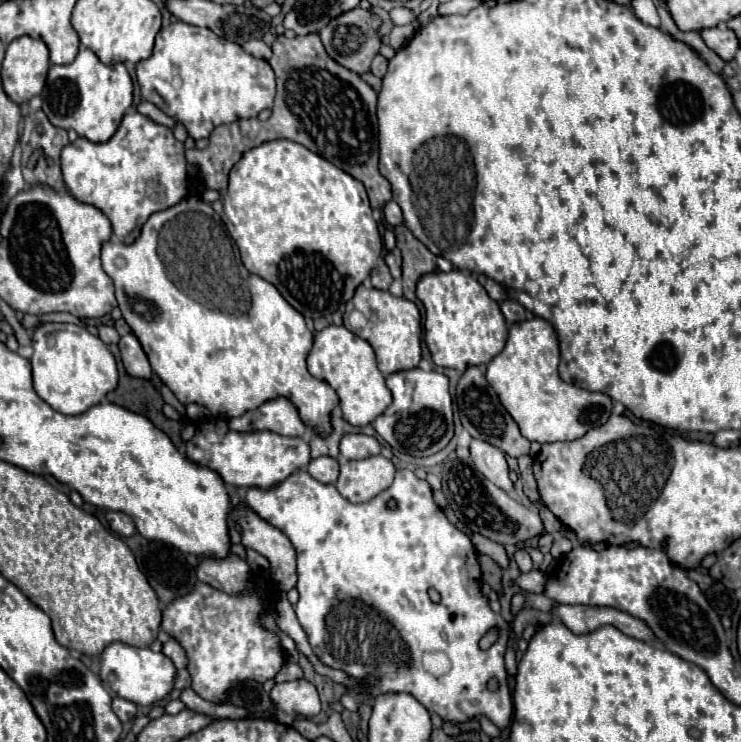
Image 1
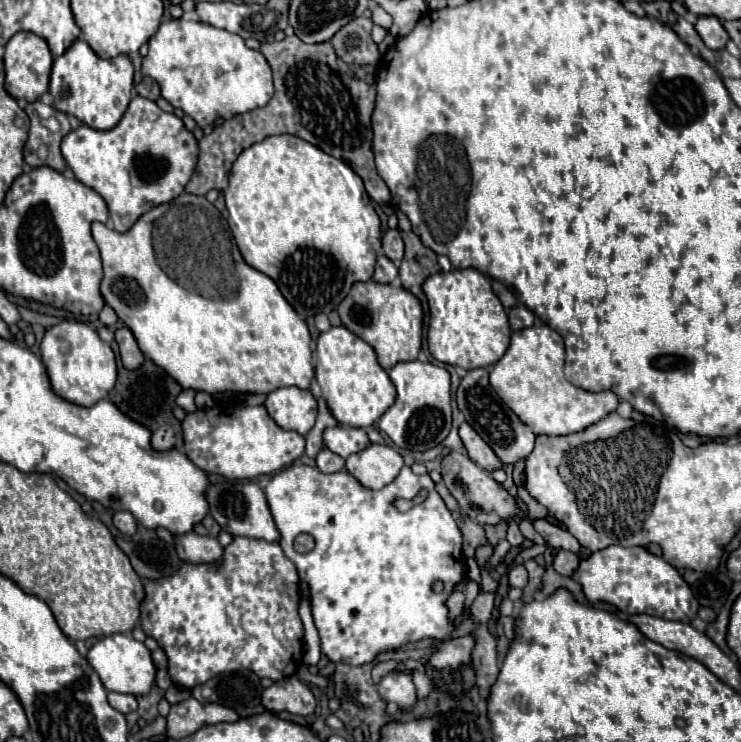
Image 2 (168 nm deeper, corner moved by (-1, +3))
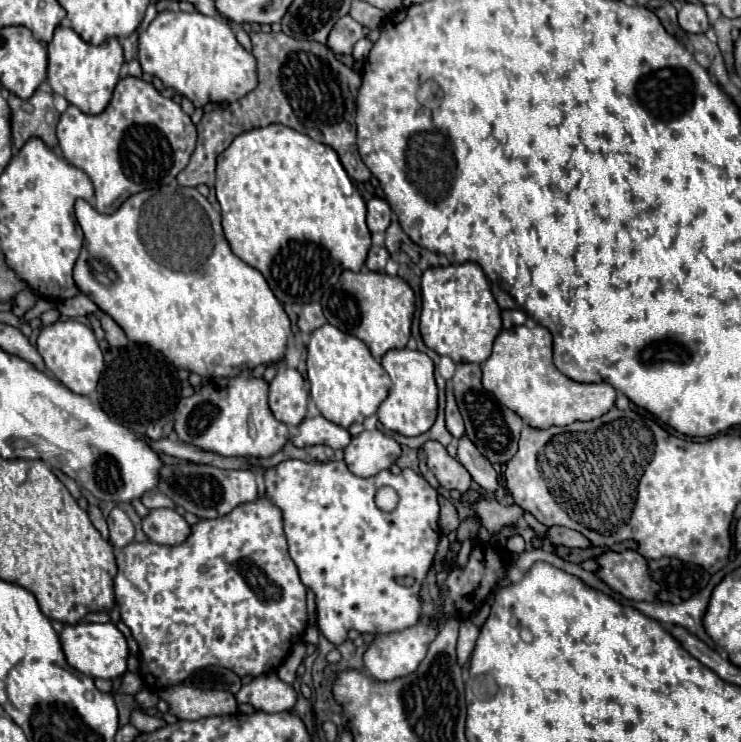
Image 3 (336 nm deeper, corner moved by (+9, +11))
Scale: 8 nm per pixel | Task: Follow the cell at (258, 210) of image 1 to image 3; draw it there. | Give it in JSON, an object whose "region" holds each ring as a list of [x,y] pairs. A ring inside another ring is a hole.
{"region":[[[270,124],[266,128],[256,128],[256,130],[250,130],[250,132],[244,132],[240,136],[234,138],[234,142],[220,154],[216,162],[216,182],[214,185],[216,196],[218,196],[218,202],[220,202],[220,208],[222,208],[222,227],[228,242],[230,242],[230,248],[232,252],[242,258],[246,264],[250,264],[252,268],[256,268],[268,282],[270,290],[276,294],[276,298],[282,302],[282,304],[308,304],[308,302],[320,302],[324,290],[328,290],[332,284],[336,284],[336,280],[340,278],[340,274],[344,270],[354,270],[358,272],[364,262],[366,262],[368,248],[372,244],[372,234],[368,229],[366,223],[367,206],[362,200],[362,196],[358,194],[358,190],[354,188],[354,184],[350,182],[346,170],[342,168],[338,154],[322,144],[322,142],[316,142],[312,140],[310,136],[306,134],[300,134],[288,126],[282,126],[282,124]]]}

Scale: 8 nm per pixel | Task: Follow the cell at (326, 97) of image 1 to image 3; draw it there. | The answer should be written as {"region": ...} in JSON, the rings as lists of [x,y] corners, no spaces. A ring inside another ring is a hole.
{"region":[[[250,32],[252,54],[258,64],[258,86],[230,104],[224,110],[204,112],[198,122],[198,144],[190,158],[190,164],[178,174],[180,186],[214,186],[214,166],[216,156],[228,148],[234,136],[248,132],[252,128],[262,128],[268,124],[284,124],[302,134],[308,134],[312,140],[332,146],[344,170],[352,180],[366,182],[370,170],[360,160],[356,148],[356,94],[360,88],[360,78],[344,66],[336,56],[330,56],[330,48],[314,40],[296,40],[284,32]]]}

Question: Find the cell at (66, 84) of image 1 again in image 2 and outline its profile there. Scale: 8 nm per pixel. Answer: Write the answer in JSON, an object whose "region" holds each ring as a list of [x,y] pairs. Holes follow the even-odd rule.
{"region":[[[76,40],[62,56],[54,60],[48,88],[54,98],[52,106],[58,112],[76,116],[82,124],[94,130],[110,130],[120,122],[132,100],[132,74],[134,68],[128,56],[122,54],[114,60],[102,60],[84,40]]]}

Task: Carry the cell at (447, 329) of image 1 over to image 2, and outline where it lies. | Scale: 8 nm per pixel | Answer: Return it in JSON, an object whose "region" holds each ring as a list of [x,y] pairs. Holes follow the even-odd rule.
{"region":[[[474,268],[452,270],[446,274],[438,272],[426,278],[422,290],[430,306],[428,346],[436,360],[472,370],[496,364],[504,356],[512,330],[504,306],[492,292],[490,280],[482,272]]]}

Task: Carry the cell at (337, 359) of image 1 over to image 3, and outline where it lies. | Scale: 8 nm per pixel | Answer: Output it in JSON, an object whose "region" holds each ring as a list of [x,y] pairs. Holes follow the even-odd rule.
{"region":[[[324,324],[310,334],[306,363],[311,400],[326,420],[342,428],[356,422],[362,424],[368,416],[376,414],[378,406],[388,396],[390,376],[384,372],[382,364],[372,358],[362,340],[340,332],[332,324]]]}

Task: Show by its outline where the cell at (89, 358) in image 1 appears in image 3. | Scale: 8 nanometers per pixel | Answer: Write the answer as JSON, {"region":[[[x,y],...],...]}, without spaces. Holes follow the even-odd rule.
{"region":[[[60,320],[56,324],[44,326],[38,336],[36,348],[40,356],[44,358],[46,370],[68,390],[72,390],[74,394],[82,394],[82,396],[88,396],[90,392],[96,390],[98,378],[104,370],[104,356],[100,352],[94,332],[86,324],[78,320]]]}

